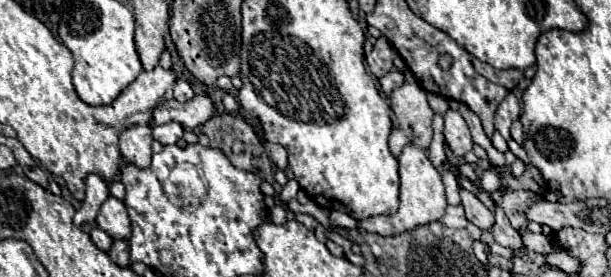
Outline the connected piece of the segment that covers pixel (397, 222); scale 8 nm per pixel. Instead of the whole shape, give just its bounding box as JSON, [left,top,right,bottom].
[360,144,446,236]

